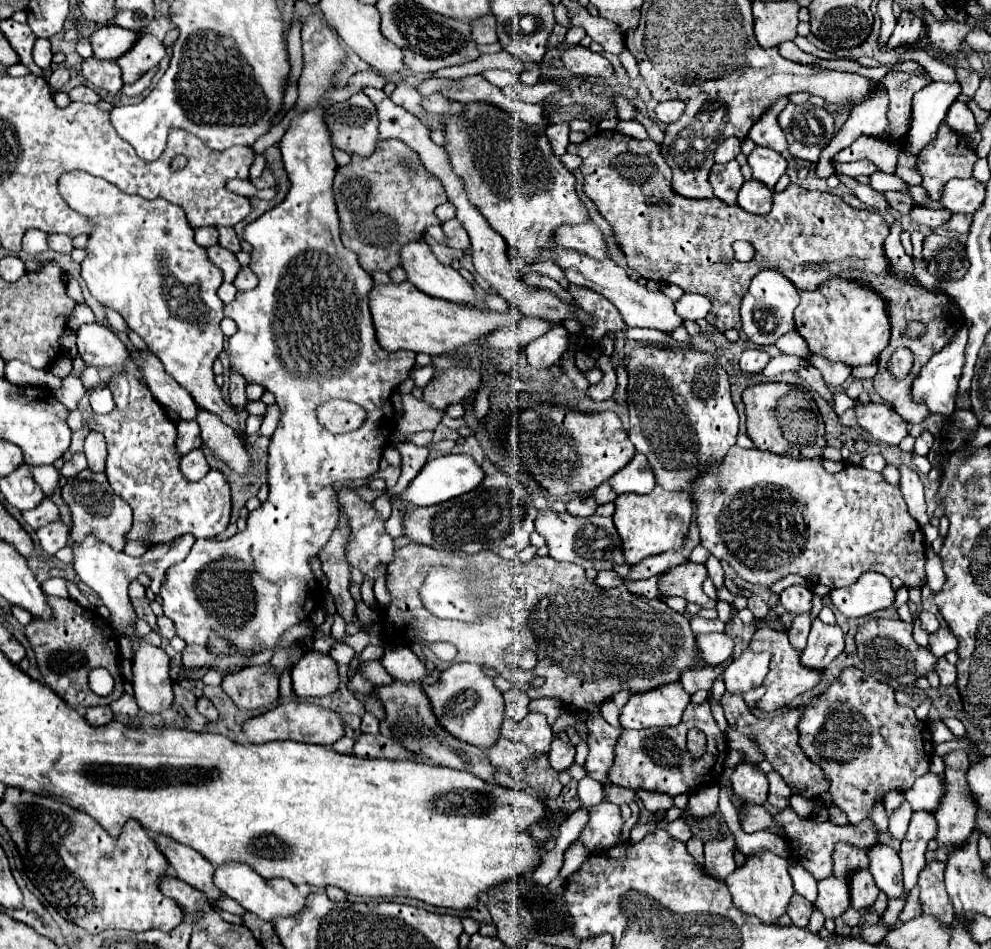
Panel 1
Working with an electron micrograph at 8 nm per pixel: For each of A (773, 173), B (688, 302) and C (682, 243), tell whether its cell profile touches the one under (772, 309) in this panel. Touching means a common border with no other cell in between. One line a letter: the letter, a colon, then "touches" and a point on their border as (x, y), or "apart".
A: apart
B: apart
C: touches (751, 281)

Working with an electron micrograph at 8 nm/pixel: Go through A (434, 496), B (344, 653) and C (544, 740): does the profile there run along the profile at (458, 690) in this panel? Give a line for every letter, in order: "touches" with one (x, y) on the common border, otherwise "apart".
A: apart
B: apart
C: touches (500, 726)

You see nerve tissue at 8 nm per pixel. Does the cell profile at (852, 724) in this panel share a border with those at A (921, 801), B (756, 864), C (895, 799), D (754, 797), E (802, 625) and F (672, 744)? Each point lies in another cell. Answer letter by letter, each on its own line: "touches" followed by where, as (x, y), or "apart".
A: touches (914, 782)
B: apart
C: touches (893, 790)
D: apart
E: apart
F: apart

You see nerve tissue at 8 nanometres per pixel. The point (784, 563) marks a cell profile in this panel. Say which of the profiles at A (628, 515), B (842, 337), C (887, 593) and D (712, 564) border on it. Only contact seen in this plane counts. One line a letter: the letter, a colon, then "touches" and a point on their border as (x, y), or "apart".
A: touches (693, 504)
B: apart
C: touches (862, 574)
D: touches (716, 557)

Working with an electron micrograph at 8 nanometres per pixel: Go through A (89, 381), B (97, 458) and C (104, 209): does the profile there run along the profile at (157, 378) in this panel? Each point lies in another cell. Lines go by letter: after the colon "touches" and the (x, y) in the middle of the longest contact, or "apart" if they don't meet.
A: apart
B: apart
C: touches (175, 379)

